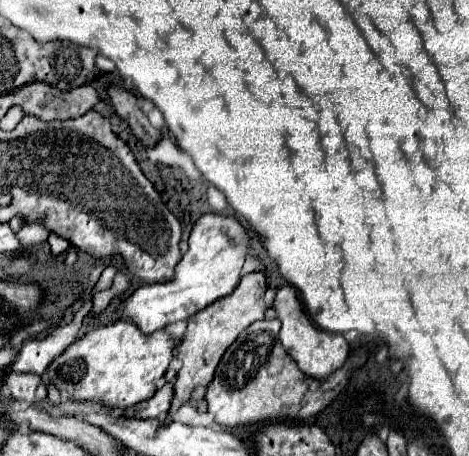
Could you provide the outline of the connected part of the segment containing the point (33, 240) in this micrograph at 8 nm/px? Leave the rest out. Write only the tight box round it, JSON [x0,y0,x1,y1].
[16,223,50,247]

